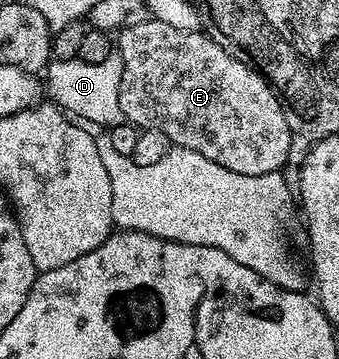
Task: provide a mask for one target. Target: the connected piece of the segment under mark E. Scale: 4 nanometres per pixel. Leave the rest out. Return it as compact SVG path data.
M156 20L140 22L134 26L128 24L122 26L121 35L115 38L115 52L123 60L123 76L119 84L119 108L123 108L125 121L132 122L141 130L163 132L163 136L167 136L173 146L191 148L191 152L199 152L199 156L207 156L207 160L215 160L215 164L223 164L223 168L231 168L231 172L239 172L245 176L261 176L267 172L278 172L282 169L281 165L289 158L289 145L295 141L295 138L285 119L281 101L278 100L276 92L270 88L262 74L257 73L248 62L242 60L236 53L226 49L216 37L208 38L207 35L201 34L202 32L197 30L180 30L169 22Z

